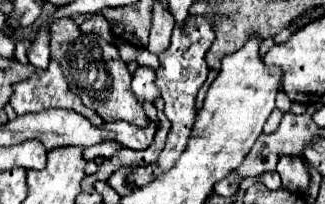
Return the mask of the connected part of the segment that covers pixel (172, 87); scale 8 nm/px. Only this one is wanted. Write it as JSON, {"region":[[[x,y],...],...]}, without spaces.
{"region":[[[191,16],[181,26],[175,22],[173,36],[171,36],[171,46],[163,54],[159,54],[161,66],[155,72],[157,74],[155,84],[161,90],[161,98],[165,102],[165,110],[163,112],[171,120],[171,132],[167,136],[167,144],[165,144],[157,164],[133,166],[131,168],[131,174],[127,178],[135,186],[145,186],[151,180],[155,180],[155,176],[159,176],[161,172],[167,172],[175,164],[175,160],[181,156],[183,148],[187,146],[187,140],[189,140],[189,134],[191,134],[191,128],[193,128],[193,122],[195,122],[195,114],[197,114],[197,110],[195,110],[195,96],[197,96],[199,88],[203,86],[203,82],[207,78],[207,72],[209,72],[209,68],[205,64],[205,54],[211,48],[213,40],[215,40],[213,26],[203,16]]]}

